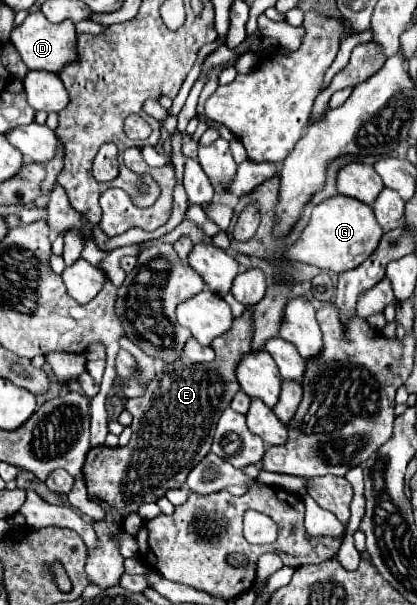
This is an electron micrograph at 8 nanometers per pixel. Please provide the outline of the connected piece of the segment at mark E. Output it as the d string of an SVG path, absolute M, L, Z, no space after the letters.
M252 307L236 317L230 331L216 337L212 347L216 347L216 359L212 363L188 363L184 367L178 367L178 361L170 363L164 373L152 379L146 395L136 397L134 409L146 409L146 415L134 415L134 437L126 447L100 445L90 449L86 457L82 475L88 487L88 497L100 503L108 515L106 521L94 523L100 547L96 551L88 551L86 561L88 581L100 589L118 585L124 573L124 557L110 539L110 535L118 531L114 523L122 521L126 513L138 511L142 503L158 501L166 489L182 489L188 471L192 471L192 467L196 467L196 463L200 463L210 451L216 423L222 411L230 405L234 393L240 389L234 367L252 349Z

